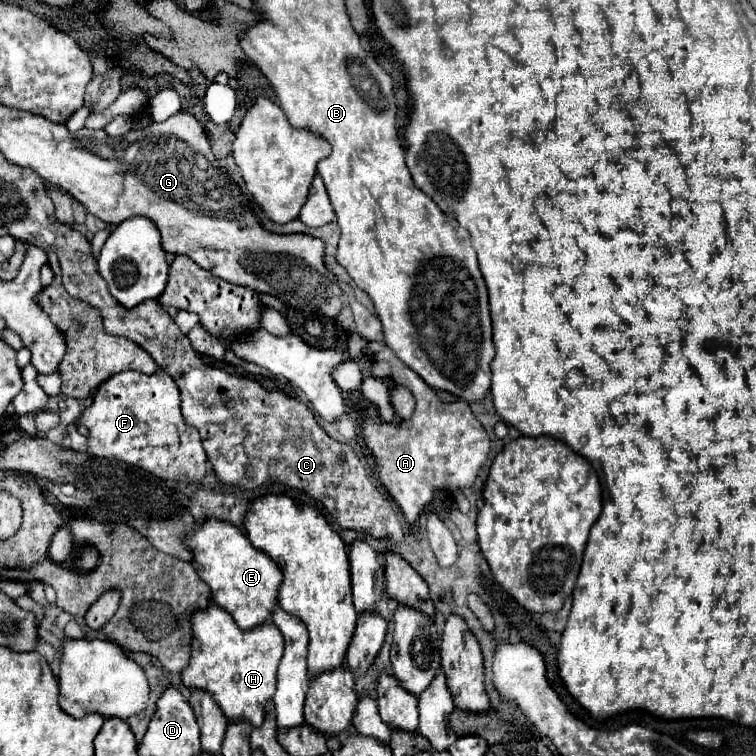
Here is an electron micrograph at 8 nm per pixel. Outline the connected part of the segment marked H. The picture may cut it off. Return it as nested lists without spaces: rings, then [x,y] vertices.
[[[217,604],[191,616],[193,642],[191,662],[183,670],[183,686],[213,694],[229,722],[245,720],[259,728],[265,718],[265,704],[277,690],[277,664],[283,656],[283,636],[273,622],[243,632],[235,620]]]

